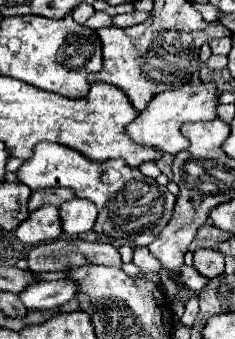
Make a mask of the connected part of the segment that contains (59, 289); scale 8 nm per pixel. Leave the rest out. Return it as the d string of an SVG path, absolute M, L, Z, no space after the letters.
M57 280L57 282L35 282L25 286L17 296L25 304L27 310L51 310L67 300L71 300L77 294L77 284L73 280Z

